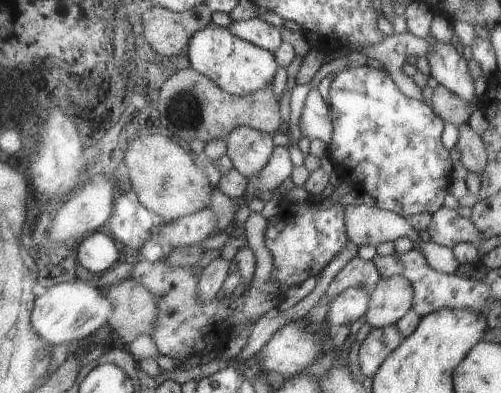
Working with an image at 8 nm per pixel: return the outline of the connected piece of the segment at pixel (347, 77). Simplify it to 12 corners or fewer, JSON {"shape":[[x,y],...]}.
{"shape":[[342,69],[326,153],[405,217],[444,206],[447,122],[387,71]]}

